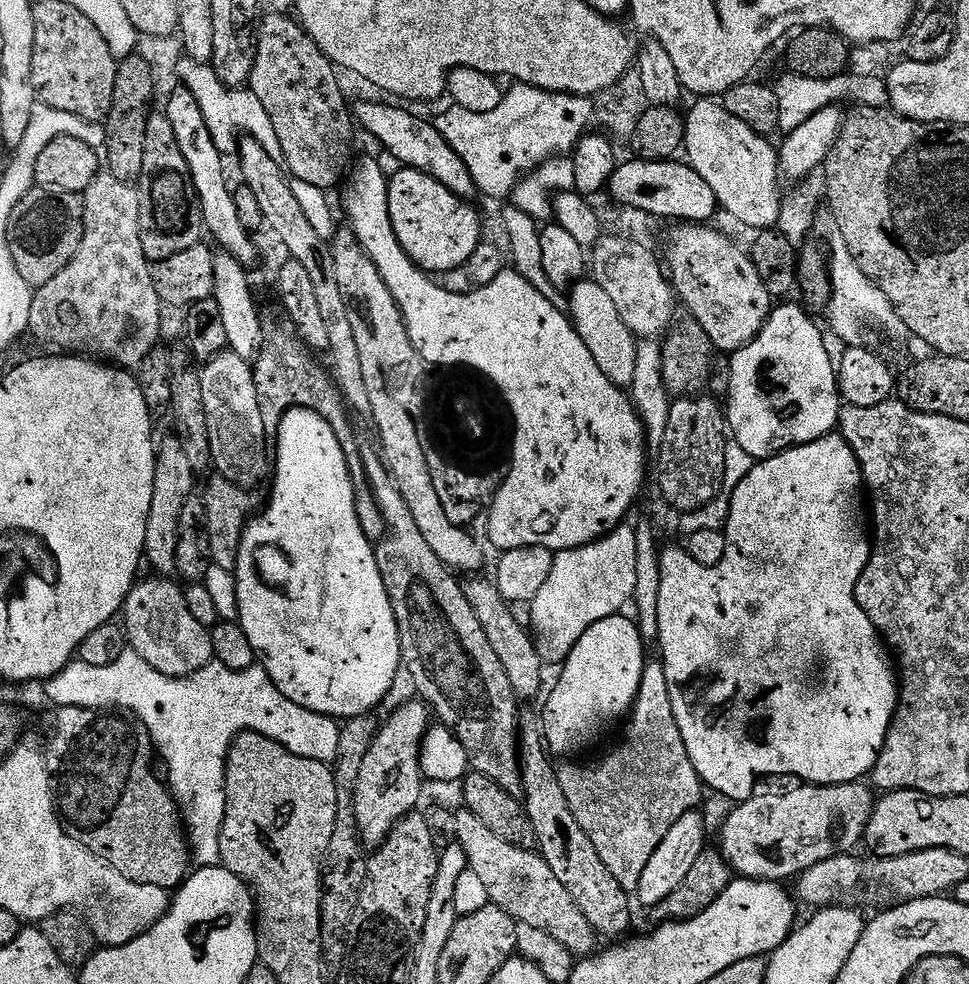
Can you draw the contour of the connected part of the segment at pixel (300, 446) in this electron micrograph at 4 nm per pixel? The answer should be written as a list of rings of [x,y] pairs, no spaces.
[[[292,408],[280,420],[276,432],[276,454],[274,450],[274,475],[271,477],[272,497],[268,500],[268,509],[264,513],[253,515],[244,530],[242,546],[238,550],[236,563],[236,589],[238,590],[239,624],[246,630],[246,638],[250,638],[250,646],[254,646],[259,667],[270,674],[274,686],[282,690],[282,694],[290,702],[302,706],[306,710],[314,710],[323,716],[330,716],[337,721],[353,720],[355,716],[367,716],[375,713],[376,707],[388,696],[388,691],[396,684],[396,675],[401,675],[400,639],[398,638],[398,622],[394,618],[394,608],[390,606],[390,596],[386,584],[382,582],[382,574],[378,570],[376,549],[373,541],[366,538],[362,530],[362,522],[358,522],[358,506],[356,491],[350,478],[350,470],[346,462],[346,454],[342,454],[342,446],[330,430],[330,422],[312,410]]]

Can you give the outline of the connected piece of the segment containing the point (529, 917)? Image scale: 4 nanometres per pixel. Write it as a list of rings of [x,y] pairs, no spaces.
[[[467,810],[457,811],[455,843],[466,850],[468,871],[478,874],[479,880],[486,885],[489,901],[506,914],[510,914],[517,924],[534,926],[546,930],[550,938],[562,942],[573,957],[587,958],[597,951],[598,937],[593,932],[586,914],[578,910],[578,902],[570,898],[570,890],[558,882],[554,870],[546,866],[543,856],[531,847],[520,847],[498,838],[493,830],[485,825],[478,816]]]

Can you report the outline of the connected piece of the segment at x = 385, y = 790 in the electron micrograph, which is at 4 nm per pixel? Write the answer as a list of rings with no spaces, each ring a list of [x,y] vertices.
[[[413,698],[385,724],[383,721],[379,725],[370,750],[366,750],[366,759],[358,769],[358,782],[352,795],[352,809],[365,849],[379,848],[400,820],[417,811],[416,803],[426,792],[426,781],[420,769],[420,747],[430,727],[428,716],[430,720],[428,705]]]

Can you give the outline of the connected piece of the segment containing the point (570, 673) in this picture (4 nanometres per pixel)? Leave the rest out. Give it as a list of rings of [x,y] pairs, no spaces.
[[[617,614],[594,622],[570,650],[559,669],[560,677],[544,704],[542,731],[544,742],[553,757],[572,758],[575,752],[588,748],[611,724],[631,713],[642,686],[646,663],[646,641],[640,636],[640,625],[628,614]]]

